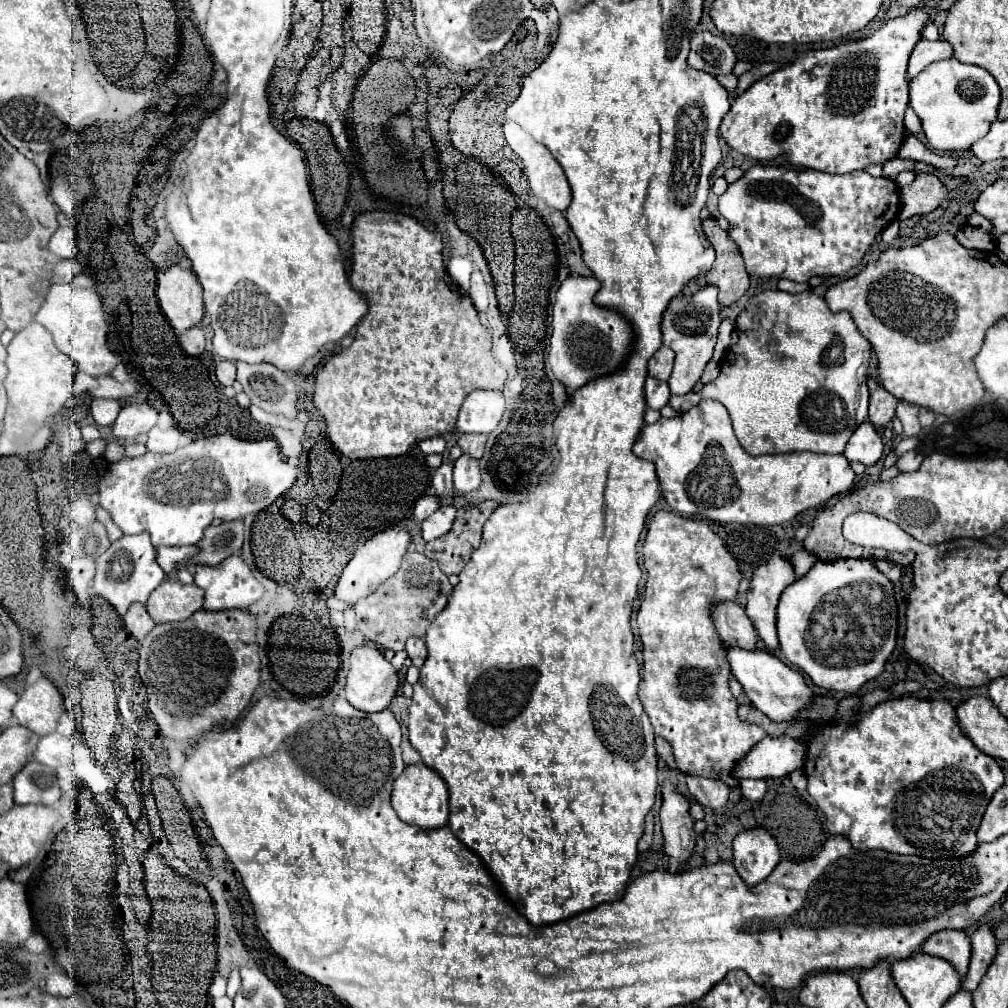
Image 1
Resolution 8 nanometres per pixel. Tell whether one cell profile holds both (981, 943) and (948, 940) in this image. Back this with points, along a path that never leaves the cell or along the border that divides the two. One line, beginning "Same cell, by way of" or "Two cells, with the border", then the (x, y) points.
Two cells, with the border (962, 982), (964, 982), (964, 979), (968, 974), (972, 954), (970, 936)

